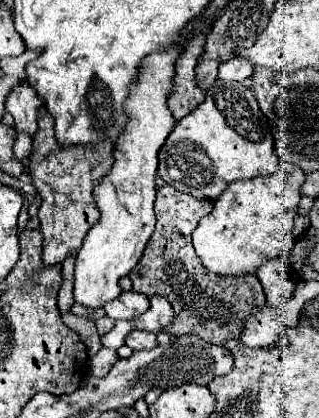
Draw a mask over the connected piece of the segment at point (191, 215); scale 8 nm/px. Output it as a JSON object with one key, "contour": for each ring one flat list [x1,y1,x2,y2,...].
{"contour":[[162,186,156,192,154,202,156,212,156,230,146,244,146,250,128,274,134,291,146,296,160,294,170,300,174,306,174,322,166,326,166,334,170,336,200,336,204,342,222,344,226,340,238,340,244,322,252,316,256,308,264,308,266,296,262,284,256,276,216,276,206,272,200,258,192,248,192,230,198,220,212,212,210,200,198,200,190,194,178,192,174,186]]}

